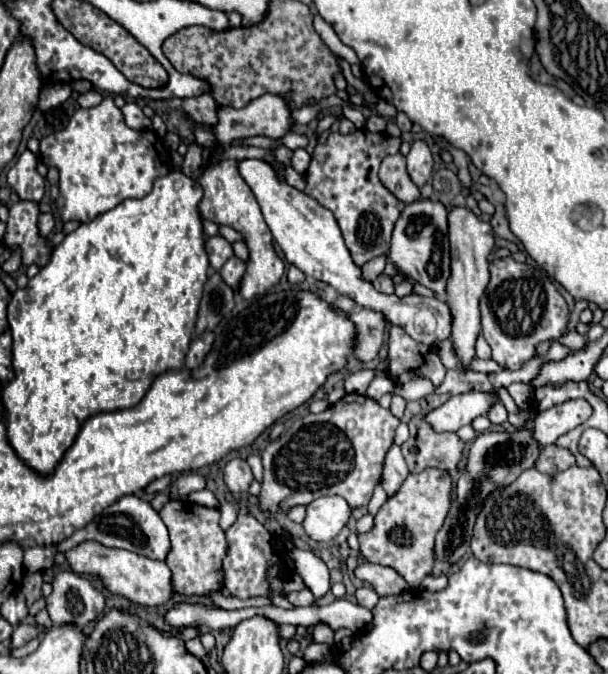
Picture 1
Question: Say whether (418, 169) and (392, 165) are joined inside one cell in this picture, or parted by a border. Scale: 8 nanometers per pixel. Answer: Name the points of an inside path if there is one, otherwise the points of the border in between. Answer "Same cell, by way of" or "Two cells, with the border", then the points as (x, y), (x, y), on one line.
Two cells, with the border (406, 157), (406, 169), (409, 173), (410, 181), (413, 181), (414, 185), (417, 185), (420, 189)

